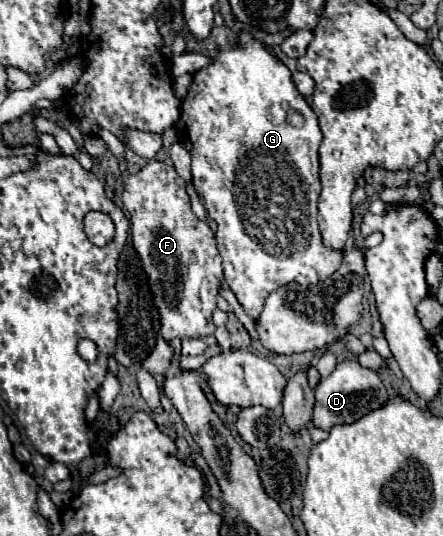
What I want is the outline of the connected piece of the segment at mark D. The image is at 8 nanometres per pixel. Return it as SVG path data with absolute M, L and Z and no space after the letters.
M357 359L341 361L335 371L321 379L315 389L315 409L313 409L313 425L331 431L335 425L351 425L359 421L363 415L383 407L389 401L389 393L379 377L379 371L361 367Z

